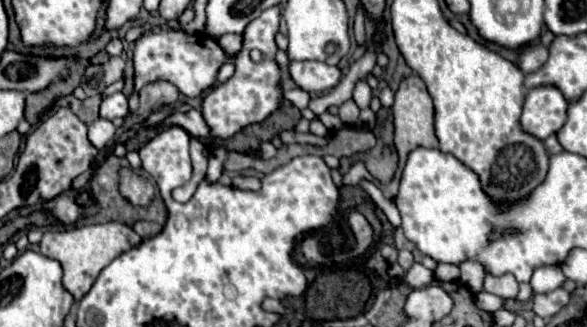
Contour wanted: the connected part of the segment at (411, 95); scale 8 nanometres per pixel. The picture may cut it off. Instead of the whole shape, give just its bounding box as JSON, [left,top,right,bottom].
[392,74,440,168]

